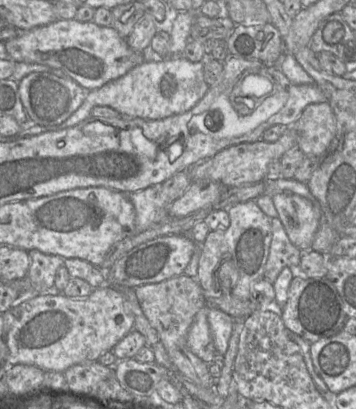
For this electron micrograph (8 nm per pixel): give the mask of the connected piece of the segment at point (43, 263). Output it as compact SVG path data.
M37 249L28 251L30 267L26 278L33 283L37 293L52 292L56 271L65 259L58 255L45 254Z

